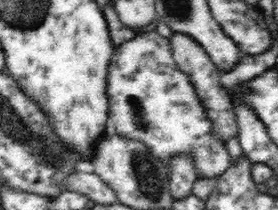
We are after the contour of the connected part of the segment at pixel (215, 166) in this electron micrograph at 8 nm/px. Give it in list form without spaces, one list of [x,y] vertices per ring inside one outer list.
[[[155,30],[137,34],[130,41],[121,43],[113,53],[107,79],[108,119],[114,130],[120,131],[120,135],[128,135],[128,139],[139,139],[151,151],[151,156],[159,161],[165,160],[168,165],[169,160],[180,154],[191,156],[198,177],[219,177],[232,165],[226,142],[210,133],[209,118],[206,117],[205,109],[202,109],[201,101],[198,101],[198,96],[195,95],[194,86],[189,76],[183,73],[174,61],[170,39],[161,37]]]

